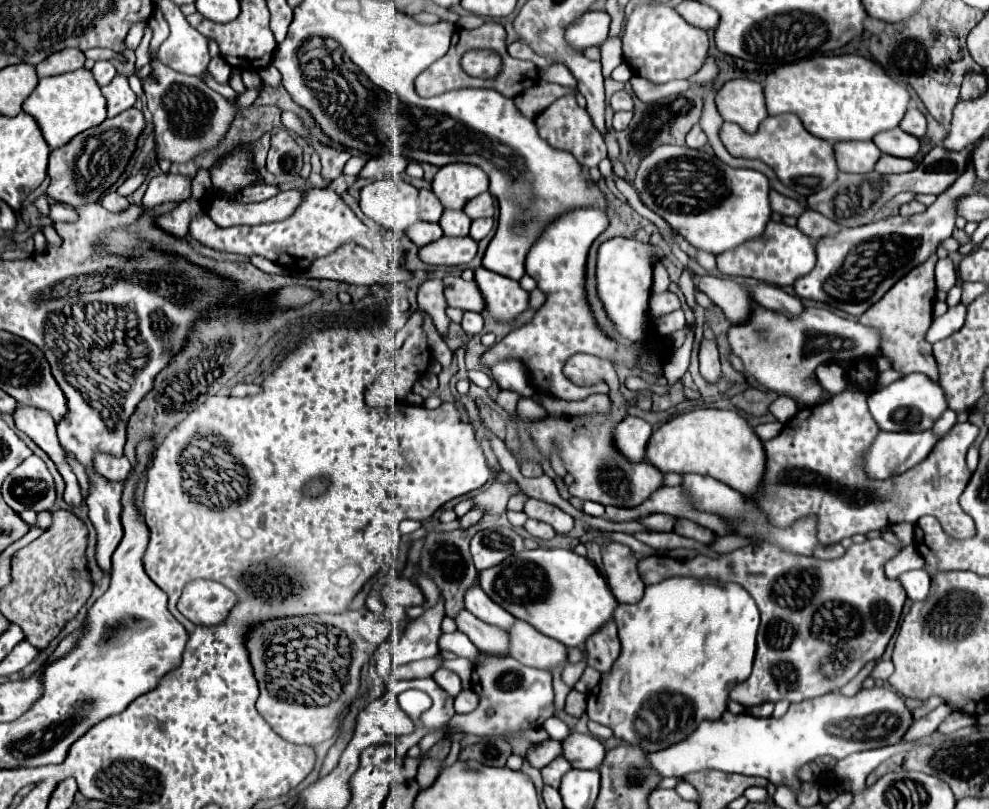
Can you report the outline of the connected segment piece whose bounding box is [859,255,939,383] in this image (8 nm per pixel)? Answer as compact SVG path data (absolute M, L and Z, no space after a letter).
M931 255L929 261L907 273L897 285L893 285L883 299L879 299L869 311L865 311L859 321L863 325L869 325L879 331L881 335L881 351L893 361L893 369L901 371L903 375L909 373L923 373L931 381L939 383L939 369L937 361L933 359L931 345L925 341L925 333L931 325L931 309L933 309L933 299L935 299L935 277L933 277L933 267L937 263L937 255Z

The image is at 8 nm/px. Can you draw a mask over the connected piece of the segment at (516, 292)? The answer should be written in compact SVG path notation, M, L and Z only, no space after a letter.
M485 267L475 269L475 281L485 297L485 311L497 321L513 321L529 309L529 293L521 289L519 281L497 275Z

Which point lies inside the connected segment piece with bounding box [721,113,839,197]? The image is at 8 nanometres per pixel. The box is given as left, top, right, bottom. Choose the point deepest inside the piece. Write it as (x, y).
(782, 142)

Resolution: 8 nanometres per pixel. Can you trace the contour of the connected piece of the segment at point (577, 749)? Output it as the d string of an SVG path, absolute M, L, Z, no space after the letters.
M571 733L563 741L563 757L575 769L599 769L605 757L605 749L599 739L593 739L593 735Z

